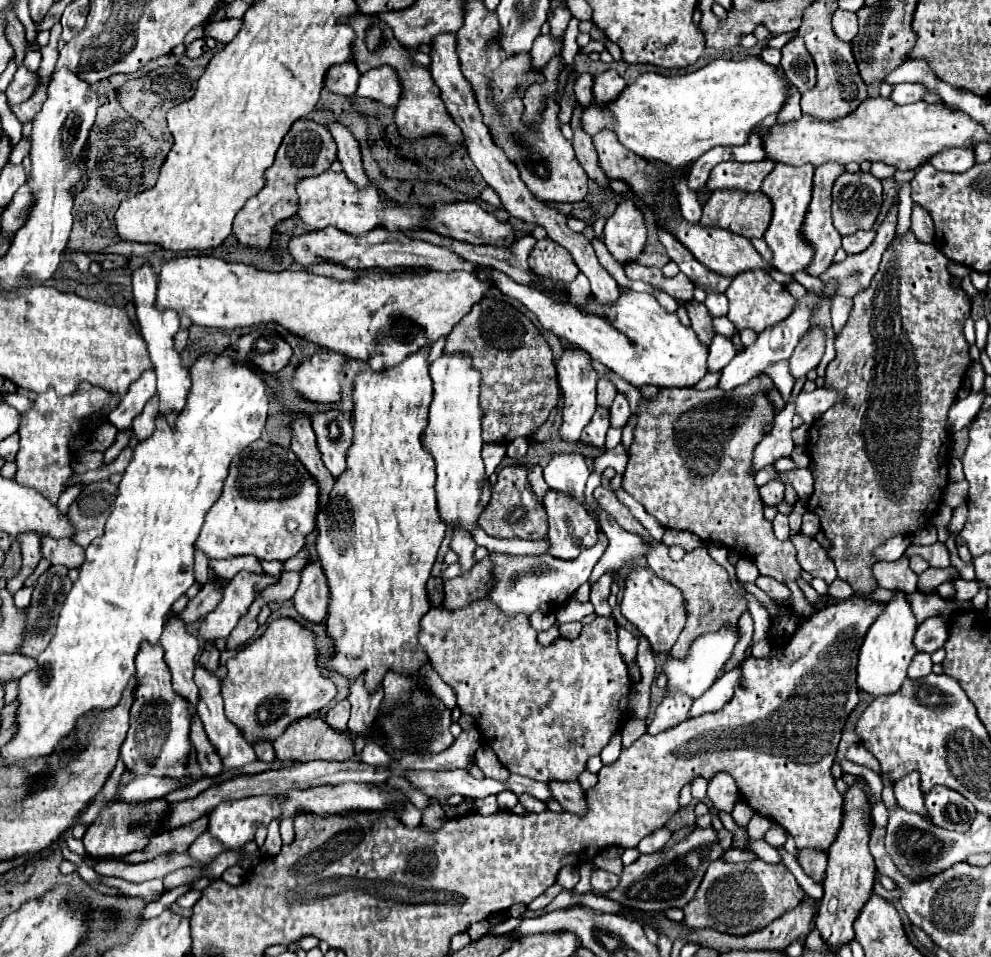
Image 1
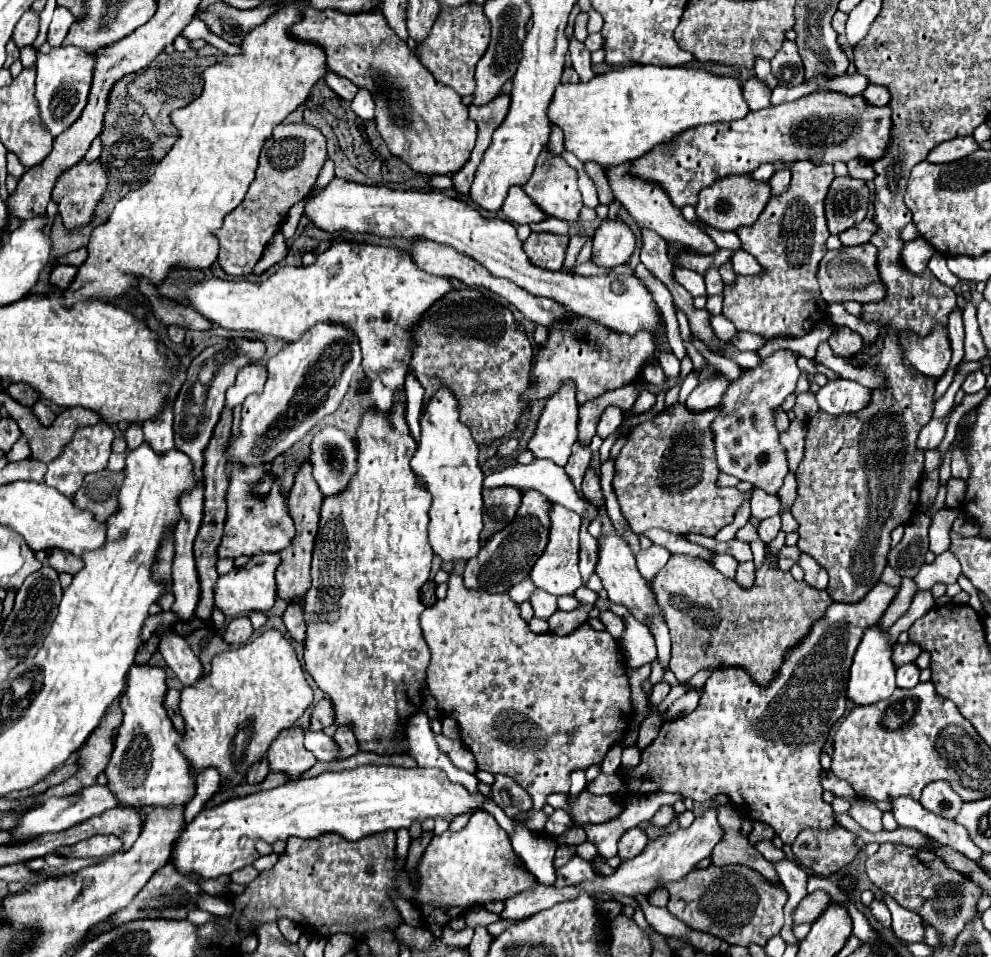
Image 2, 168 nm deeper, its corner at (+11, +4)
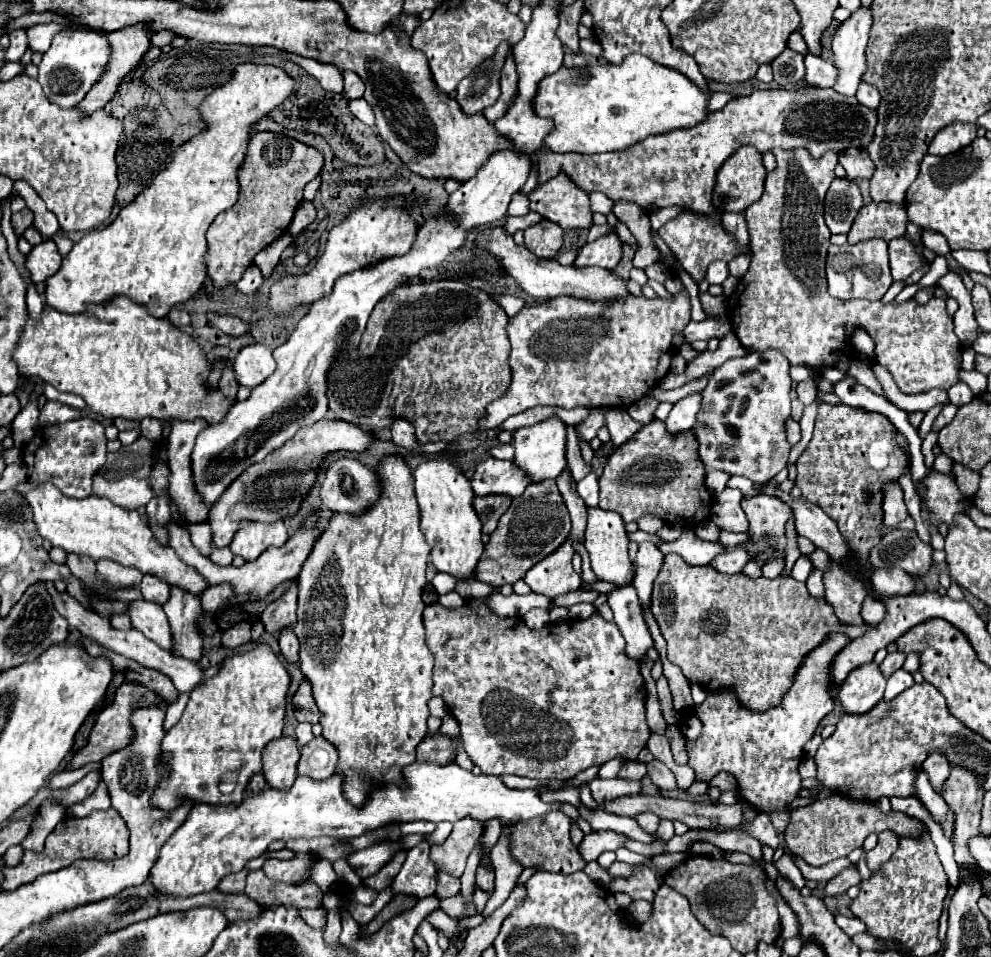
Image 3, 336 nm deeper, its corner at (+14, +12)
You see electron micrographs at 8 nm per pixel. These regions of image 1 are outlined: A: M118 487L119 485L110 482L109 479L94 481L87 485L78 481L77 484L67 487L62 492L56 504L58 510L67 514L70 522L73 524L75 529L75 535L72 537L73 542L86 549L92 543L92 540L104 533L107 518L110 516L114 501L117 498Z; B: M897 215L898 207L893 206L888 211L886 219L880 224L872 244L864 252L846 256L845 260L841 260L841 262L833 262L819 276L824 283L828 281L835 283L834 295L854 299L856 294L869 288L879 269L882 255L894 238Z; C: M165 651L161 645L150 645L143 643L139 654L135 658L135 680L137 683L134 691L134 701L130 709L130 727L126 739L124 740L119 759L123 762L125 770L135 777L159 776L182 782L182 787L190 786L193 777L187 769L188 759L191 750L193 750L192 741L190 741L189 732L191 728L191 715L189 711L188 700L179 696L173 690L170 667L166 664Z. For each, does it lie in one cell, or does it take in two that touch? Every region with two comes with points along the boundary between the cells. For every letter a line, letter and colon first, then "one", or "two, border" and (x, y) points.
A: two, border (85, 485), (68, 506), (67, 513)
B: one
C: one

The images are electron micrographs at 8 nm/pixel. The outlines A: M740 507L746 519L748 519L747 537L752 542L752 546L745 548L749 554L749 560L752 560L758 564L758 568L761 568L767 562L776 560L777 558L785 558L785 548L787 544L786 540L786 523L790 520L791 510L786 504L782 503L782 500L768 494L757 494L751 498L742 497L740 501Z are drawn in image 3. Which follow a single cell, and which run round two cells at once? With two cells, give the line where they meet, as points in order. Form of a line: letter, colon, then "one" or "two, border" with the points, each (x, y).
A: one

